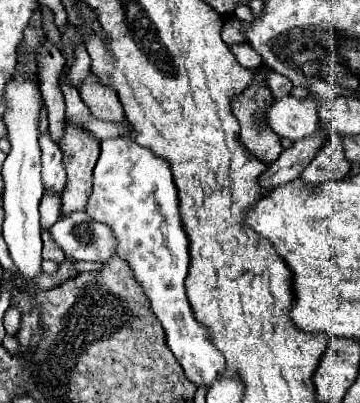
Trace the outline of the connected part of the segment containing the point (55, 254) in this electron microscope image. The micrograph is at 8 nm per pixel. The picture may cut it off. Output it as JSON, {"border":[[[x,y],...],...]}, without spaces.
{"border":[[[43,231],[43,257],[49,261],[55,261],[57,265],[61,265],[65,261],[65,253],[55,245],[55,241],[51,241],[49,231]]]}

